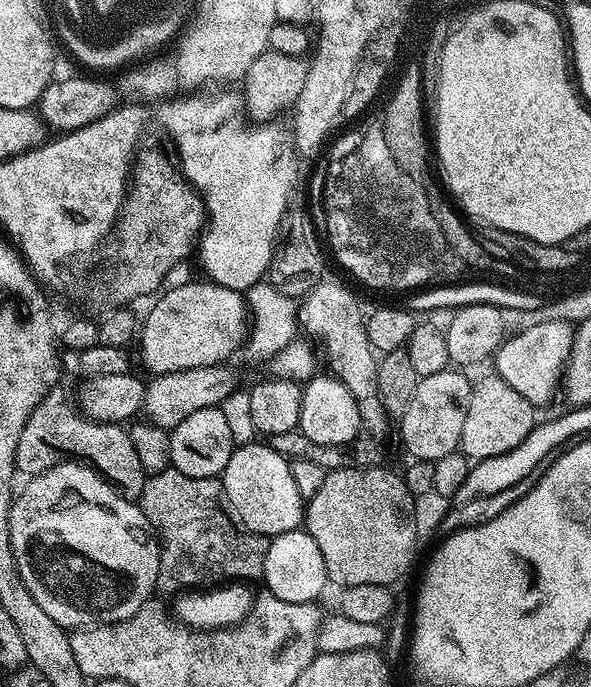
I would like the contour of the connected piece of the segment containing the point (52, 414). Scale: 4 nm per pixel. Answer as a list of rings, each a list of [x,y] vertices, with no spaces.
[[[57,386],[44,395],[38,406],[34,406],[18,438],[17,473],[24,475],[25,472],[25,477],[31,478],[53,468],[55,464],[79,462],[95,468],[121,496],[133,502],[139,501],[146,473],[142,462],[138,462],[134,442],[130,442],[128,428],[93,420],[81,411],[73,397],[72,400],[63,386]]]

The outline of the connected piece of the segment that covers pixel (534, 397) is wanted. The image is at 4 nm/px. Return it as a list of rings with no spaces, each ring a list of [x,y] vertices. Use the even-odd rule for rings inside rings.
[[[559,320],[542,322],[539,326],[530,326],[521,332],[511,333],[494,353],[495,375],[510,382],[510,386],[514,386],[514,390],[518,390],[518,394],[522,394],[526,402],[543,406],[555,392],[557,395],[573,331],[573,325]]]

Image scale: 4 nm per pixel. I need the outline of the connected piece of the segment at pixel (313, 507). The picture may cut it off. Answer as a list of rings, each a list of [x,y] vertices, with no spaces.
[[[345,466],[343,468],[331,469],[326,482],[322,482],[322,486],[318,489],[318,494],[314,494],[314,498],[307,501],[302,524],[310,534],[310,538],[314,538],[314,542],[318,542],[318,550],[322,550],[322,558],[326,562],[326,574],[329,581],[333,585],[335,583],[340,584],[339,587],[341,589],[349,588],[350,586],[395,585],[395,580],[402,579],[411,570],[412,563],[416,560],[416,500],[412,497],[412,492],[408,489],[407,482],[398,473],[391,472],[388,466],[378,468]]]

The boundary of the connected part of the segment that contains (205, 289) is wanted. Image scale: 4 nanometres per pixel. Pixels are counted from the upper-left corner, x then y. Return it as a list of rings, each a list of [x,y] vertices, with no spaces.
[[[207,278],[199,279],[192,280],[189,284],[176,284],[173,288],[165,287],[151,301],[152,309],[142,316],[142,323],[138,328],[140,360],[149,368],[152,376],[161,376],[178,370],[223,365],[225,363],[223,360],[230,359],[235,354],[236,347],[239,349],[245,343],[250,323],[245,297],[226,286],[214,284]]]

